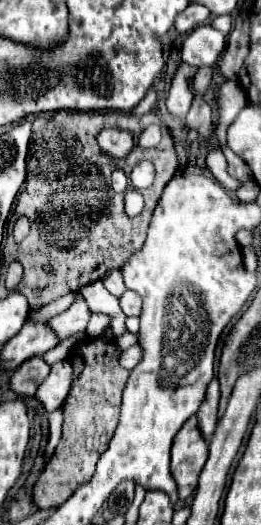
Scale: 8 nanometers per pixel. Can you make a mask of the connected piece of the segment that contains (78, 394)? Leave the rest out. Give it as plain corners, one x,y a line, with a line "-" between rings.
99,337
93,339
93,351
85,357
83,351
73,351
69,357
73,365
73,381
71,391
63,403
63,441
61,449
53,453
53,465
47,465
39,475
33,487
33,503
39,509
57,507
67,501
77,487
87,483
95,473
95,463
99,455
107,449
117,421
119,421
119,407
121,395
129,377
129,371
119,365
119,349
113,339
101,341

